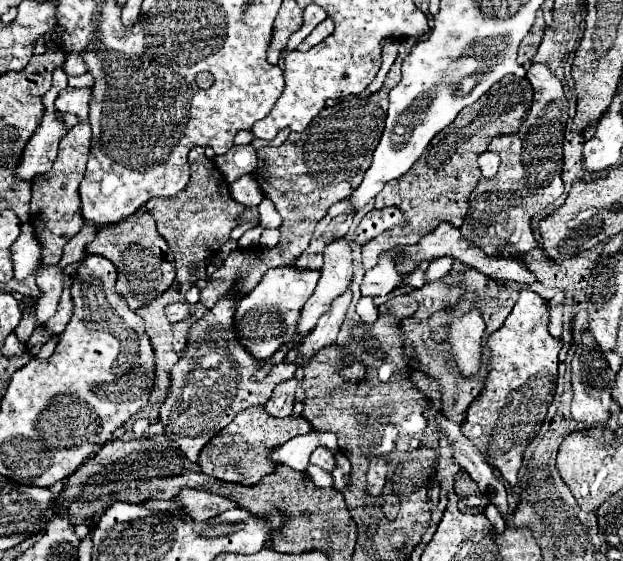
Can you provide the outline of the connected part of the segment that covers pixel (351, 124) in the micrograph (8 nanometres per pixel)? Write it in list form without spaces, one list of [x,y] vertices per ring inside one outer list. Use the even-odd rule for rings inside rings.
[[[414,37],[400,41],[398,57],[378,93],[352,97],[336,107],[326,107],[302,133],[290,133],[290,137],[280,147],[262,147],[258,151],[258,171],[254,177],[260,183],[262,193],[272,199],[276,211],[282,215],[282,225],[278,227],[282,233],[280,243],[268,251],[260,251],[260,245],[230,251],[224,265],[208,279],[208,287],[200,295],[200,303],[206,309],[212,309],[220,297],[234,291],[244,297],[258,285],[260,277],[268,269],[292,265],[296,257],[308,247],[316,223],[334,203],[346,199],[362,182],[360,173],[371,165],[372,154],[378,144],[380,133],[374,131],[384,129],[388,93],[400,81],[402,59],[410,53],[414,43]]]

